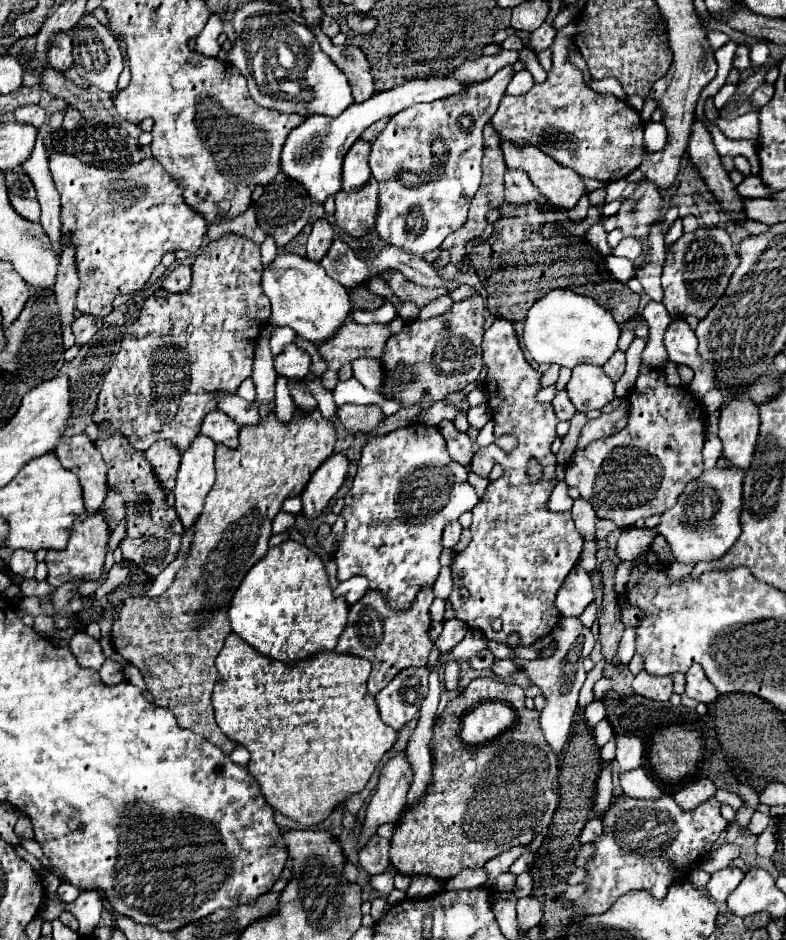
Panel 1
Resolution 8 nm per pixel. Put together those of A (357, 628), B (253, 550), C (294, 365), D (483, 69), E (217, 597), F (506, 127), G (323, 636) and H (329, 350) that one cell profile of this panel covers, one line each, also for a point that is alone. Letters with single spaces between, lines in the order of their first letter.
A
B E
C
D
F
G
H

